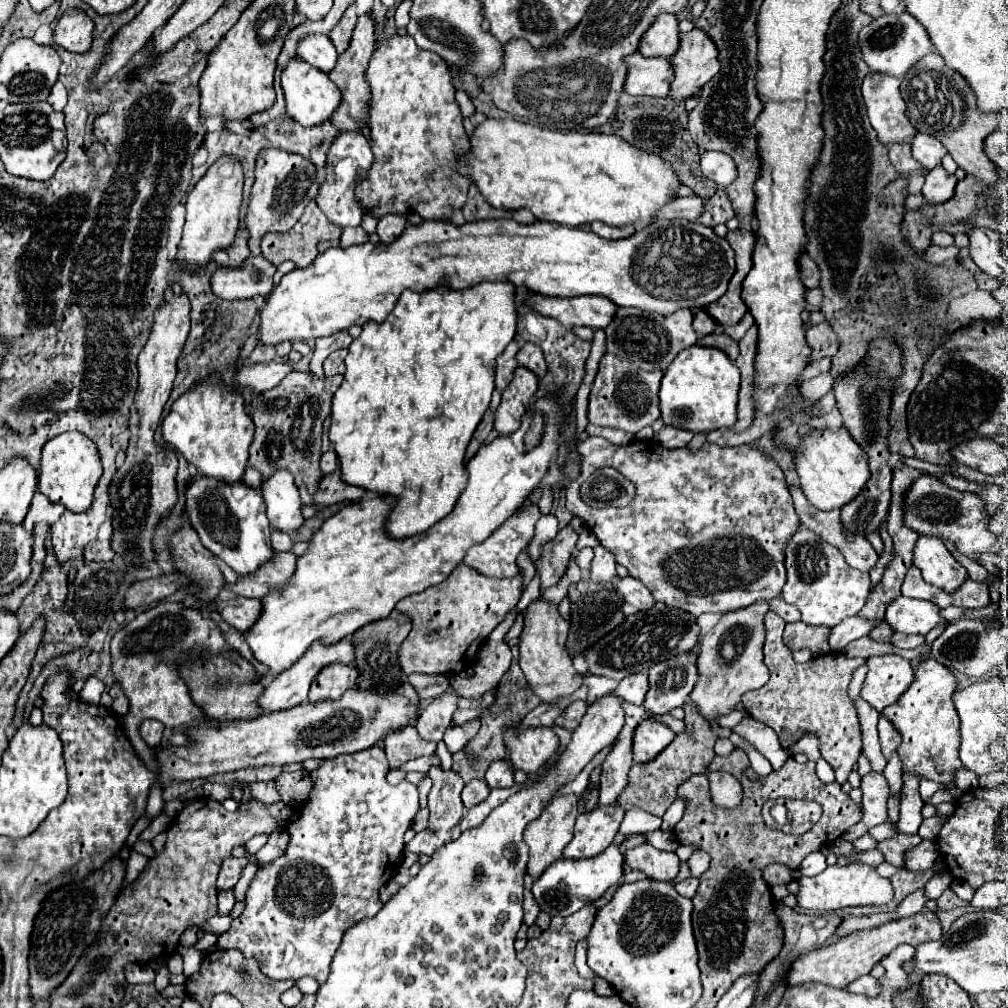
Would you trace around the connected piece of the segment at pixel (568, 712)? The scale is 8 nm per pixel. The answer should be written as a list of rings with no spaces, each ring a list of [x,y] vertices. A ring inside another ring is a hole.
[[[574,701],[574,703],[570,703],[564,709],[564,713],[562,713],[562,727],[568,729],[568,731],[574,731],[578,727],[580,719],[584,717],[586,709],[588,709],[588,703],[586,701]]]

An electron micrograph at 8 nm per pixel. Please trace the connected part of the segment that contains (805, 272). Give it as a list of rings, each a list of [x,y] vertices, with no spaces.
[[[806,253],[798,257],[798,269],[800,269],[800,281],[806,289],[818,287],[818,267],[814,267],[814,261]]]

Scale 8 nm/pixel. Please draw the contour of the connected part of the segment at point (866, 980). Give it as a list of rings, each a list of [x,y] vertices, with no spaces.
[[[864,975],[862,979],[856,979],[850,983],[850,987],[846,987],[850,993],[862,993],[862,995],[878,995],[878,981],[870,975]]]

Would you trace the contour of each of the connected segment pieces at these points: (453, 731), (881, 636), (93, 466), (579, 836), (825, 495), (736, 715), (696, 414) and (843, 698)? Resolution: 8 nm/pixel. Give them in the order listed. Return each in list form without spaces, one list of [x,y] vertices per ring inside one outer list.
[[[474,719],[474,721],[468,721],[460,727],[448,727],[446,729],[446,735],[444,735],[444,743],[448,747],[450,753],[456,753],[460,751],[480,729],[480,719]]]
[[[880,621],[872,631],[870,631],[870,639],[874,639],[874,641],[884,641],[884,643],[888,643],[890,641],[890,633],[894,633],[894,631],[890,631],[890,627],[886,627],[886,621]]]
[[[66,431],[50,439],[42,449],[40,473],[38,473],[38,491],[46,495],[52,503],[62,503],[72,513],[88,511],[92,505],[94,487],[102,475],[100,455],[94,443],[78,431]]]
[[[614,803],[606,807],[596,807],[590,813],[582,813],[576,819],[574,839],[566,845],[566,857],[582,859],[600,855],[618,833],[624,809]]]
[[[820,427],[802,435],[802,443],[798,445],[792,461],[800,477],[800,487],[804,495],[814,507],[822,511],[844,507],[866,485],[866,479],[870,479],[866,453],[858,447],[858,443],[854,443],[844,427],[838,431]]]
[[[732,711],[732,713],[728,713],[728,715],[720,715],[720,717],[716,719],[716,723],[718,723],[718,727],[734,727],[734,725],[738,725],[738,723],[742,721],[744,715],[746,715],[746,713],[742,713],[742,711]]]
[[[692,345],[670,363],[660,383],[660,411],[666,425],[692,433],[728,429],[736,423],[740,371],[724,351]]]
[[[776,613],[766,615],[766,643],[764,643],[764,663],[770,669],[770,681],[758,691],[746,693],[742,705],[756,721],[772,727],[778,735],[780,747],[788,749],[804,733],[814,733],[820,741],[820,753],[830,763],[836,773],[836,781],[846,783],[852,767],[856,765],[862,739],[860,721],[856,709],[848,697],[848,683],[852,673],[866,663],[862,657],[846,657],[842,653],[830,651],[820,657],[812,657],[808,663],[796,663],[790,649],[782,643],[785,621]]]

